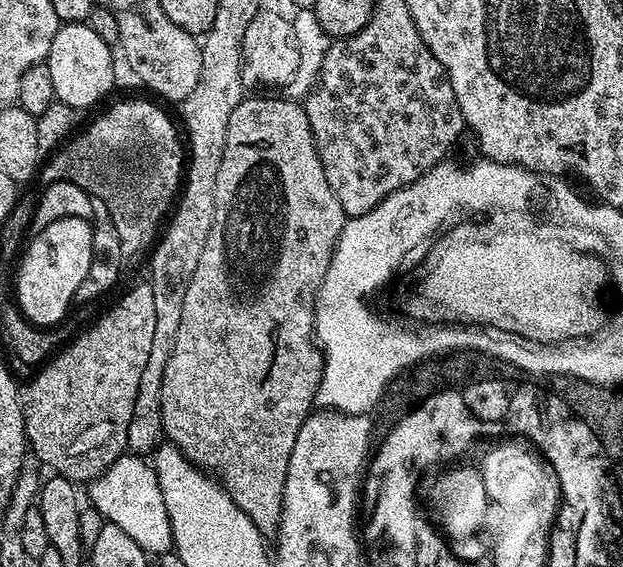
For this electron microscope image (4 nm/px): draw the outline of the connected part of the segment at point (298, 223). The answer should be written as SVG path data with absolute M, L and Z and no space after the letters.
M246 96L240 101L238 108L234 108L234 112L230 112L226 148L222 156L222 168L218 168L218 180L214 188L214 218L210 224L210 236L206 236L206 244L202 248L202 256L198 256L198 264L190 276L190 284L184 293L182 318L178 324L178 336L174 336L174 348L170 352L170 360L166 360L166 372L162 372L162 392L160 393L160 411L162 412L162 424L164 425L164 438L171 445L179 448L193 466L207 472L217 482L221 483L224 491L232 498L232 502L238 504L242 508L242 512L246 512L246 516L250 516L250 520L254 520L254 524L260 529L261 535L268 540L275 539L276 535L280 533L282 496L284 495L284 485L286 484L286 468L290 468L290 452L294 452L294 440L298 440L298 432L302 428L302 424L308 419L309 414L313 413L316 393L324 375L324 355L314 337L316 292L319 290L320 285L324 283L324 277L330 268L330 260L334 256L340 233L346 221L342 204L338 204L338 196L334 196L330 183L326 180L326 172L322 168L322 160L318 156L318 148L314 144L314 136L310 132L310 120L306 118L304 107L299 101L293 100L291 97L288 98L252 98L252 96Z

